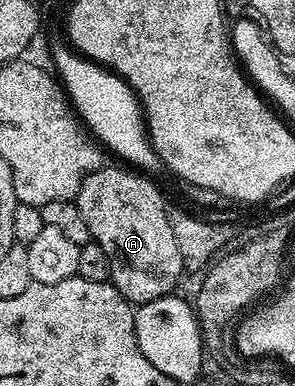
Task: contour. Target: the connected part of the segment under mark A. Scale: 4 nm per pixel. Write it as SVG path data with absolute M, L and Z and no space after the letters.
M102 167L83 179L75 198L79 215L83 215L83 220L87 222L91 241L98 244L106 256L108 280L112 281L129 302L144 303L170 296L176 290L173 288L176 287L181 273L183 274L179 247L175 247L175 235L171 235L170 210L165 209L165 197L157 190L153 179L132 168L121 168L125 169Z

